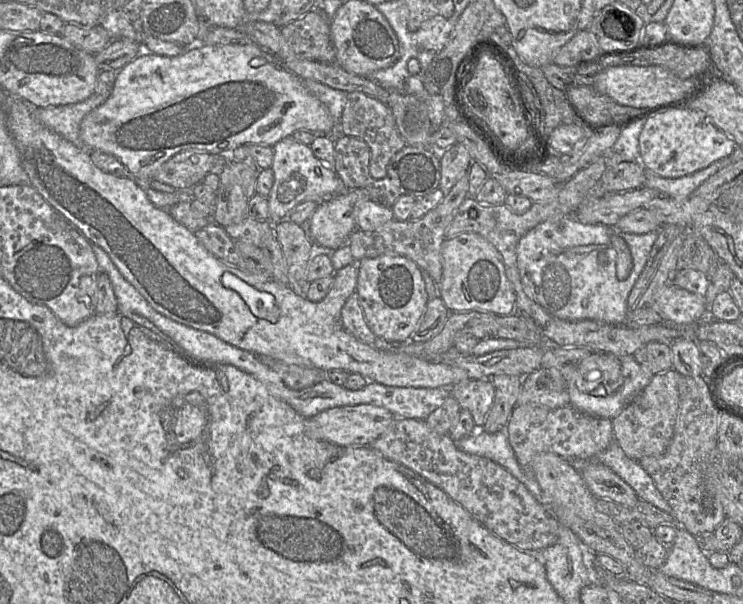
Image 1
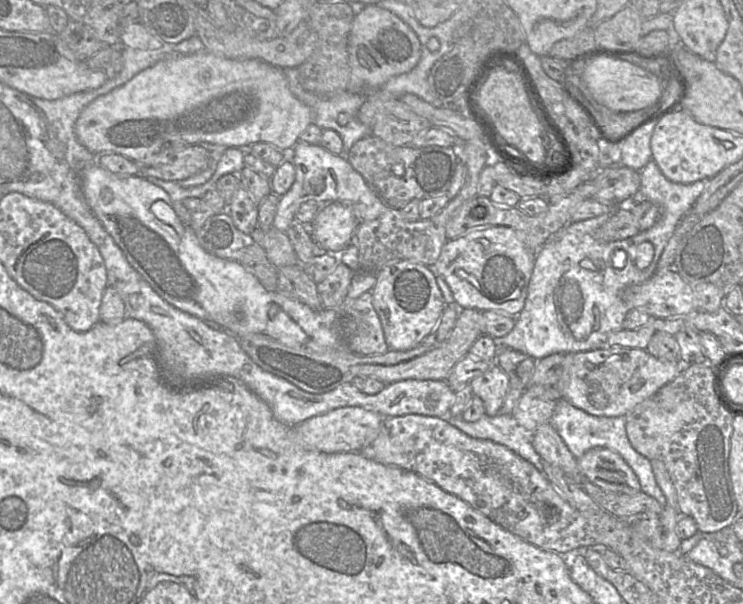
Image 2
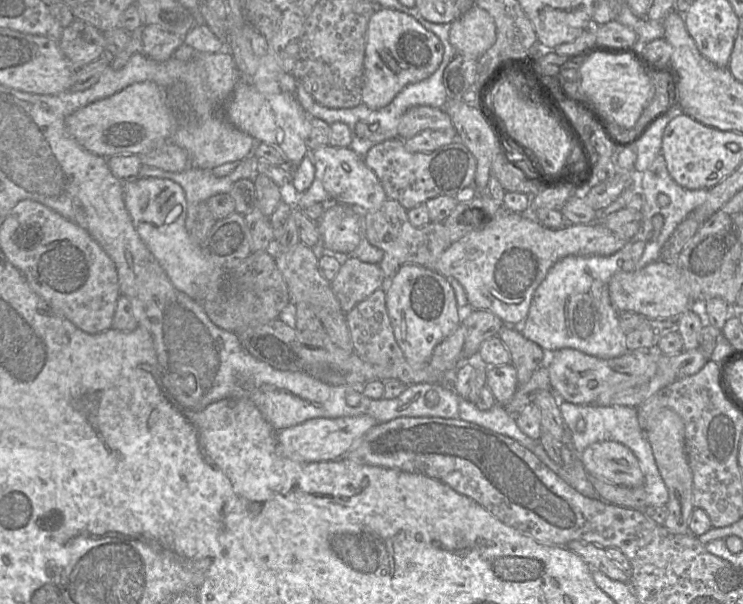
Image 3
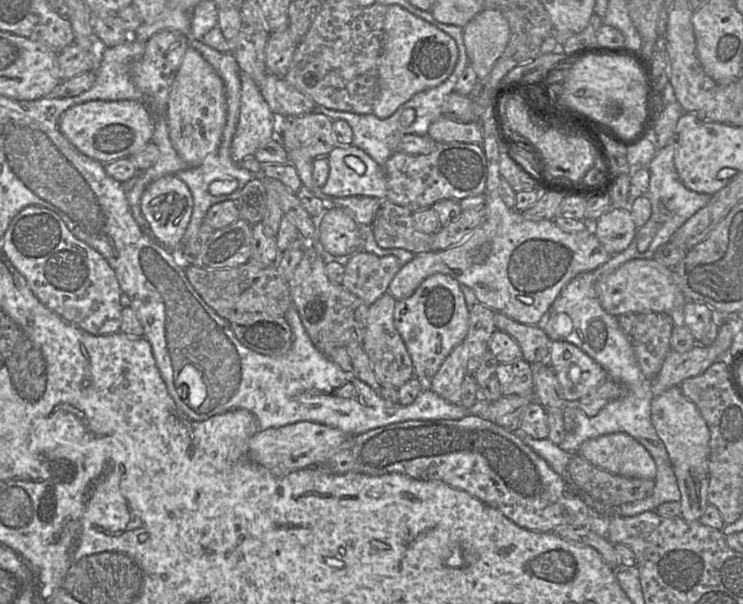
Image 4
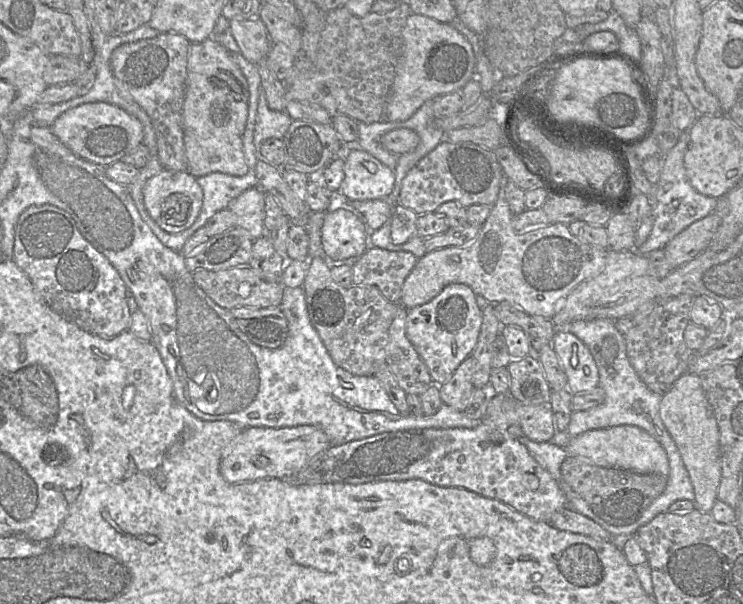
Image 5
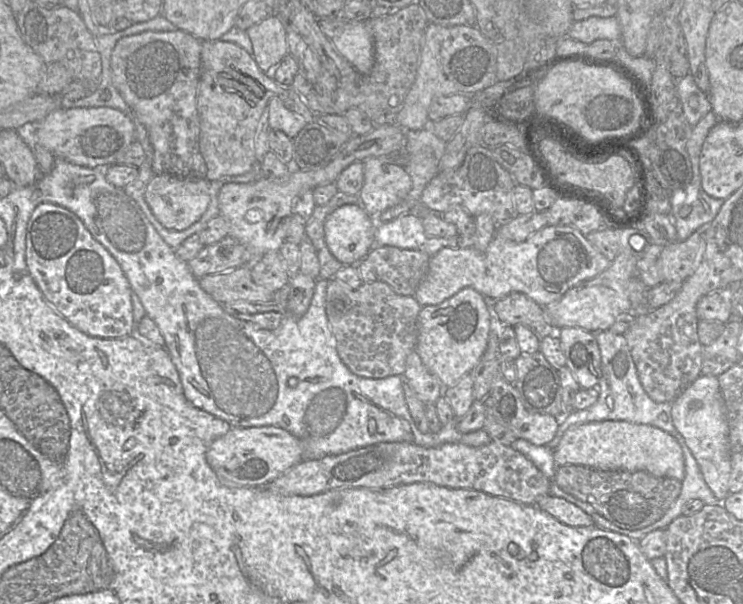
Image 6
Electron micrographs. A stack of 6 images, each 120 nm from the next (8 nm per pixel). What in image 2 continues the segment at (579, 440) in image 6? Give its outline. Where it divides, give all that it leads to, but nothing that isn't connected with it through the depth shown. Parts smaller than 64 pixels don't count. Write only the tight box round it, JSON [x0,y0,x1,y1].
[577,448,640,494]

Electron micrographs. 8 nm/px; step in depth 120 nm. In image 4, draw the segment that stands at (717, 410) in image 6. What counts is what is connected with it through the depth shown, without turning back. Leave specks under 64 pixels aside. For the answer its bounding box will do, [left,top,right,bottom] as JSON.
[651,386,710,521]

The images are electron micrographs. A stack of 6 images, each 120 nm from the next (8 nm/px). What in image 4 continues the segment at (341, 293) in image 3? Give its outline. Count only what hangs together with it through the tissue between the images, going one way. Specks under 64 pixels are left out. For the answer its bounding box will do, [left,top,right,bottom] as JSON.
[341,251,402,306]

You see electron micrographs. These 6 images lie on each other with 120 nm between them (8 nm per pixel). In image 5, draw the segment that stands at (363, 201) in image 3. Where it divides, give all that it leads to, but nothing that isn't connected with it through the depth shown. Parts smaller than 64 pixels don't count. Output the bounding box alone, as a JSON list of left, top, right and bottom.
[338,146,395,200]

